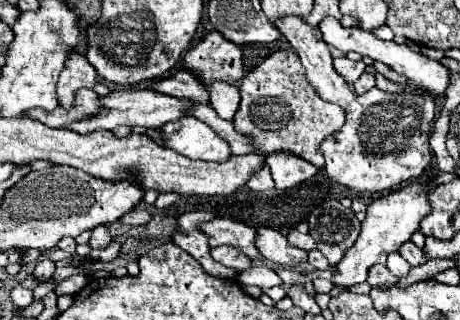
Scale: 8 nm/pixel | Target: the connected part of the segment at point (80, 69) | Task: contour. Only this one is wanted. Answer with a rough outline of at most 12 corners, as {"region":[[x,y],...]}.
{"region":[[71,52],[59,74],[59,104],[71,108],[79,88],[97,84],[95,68]]}

